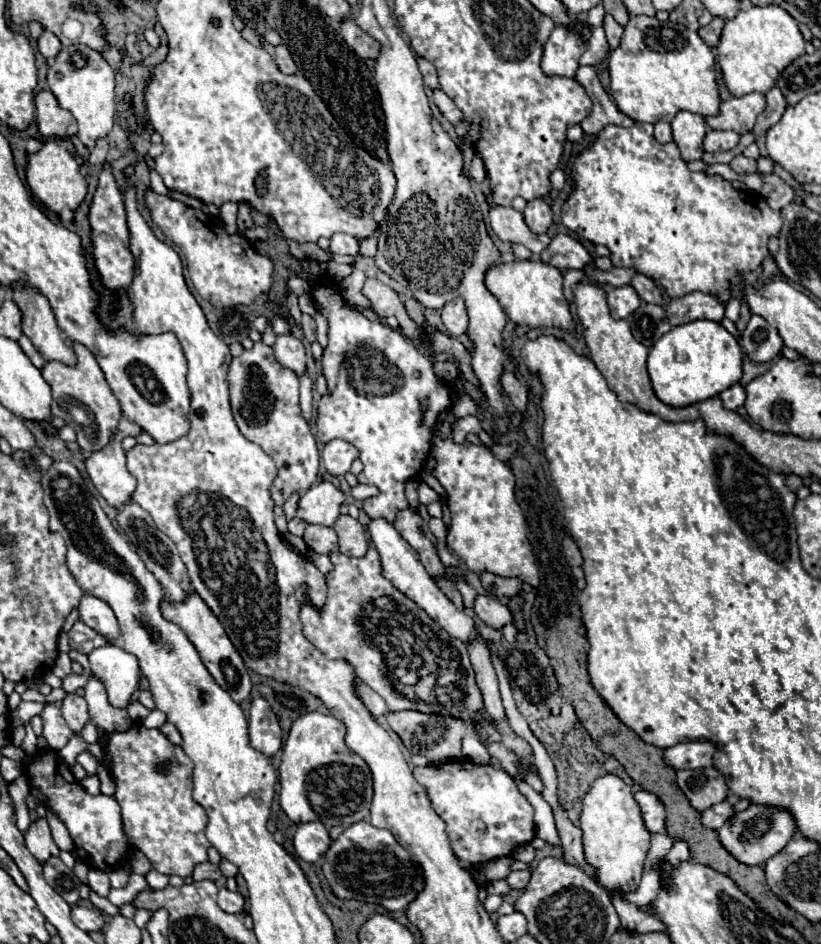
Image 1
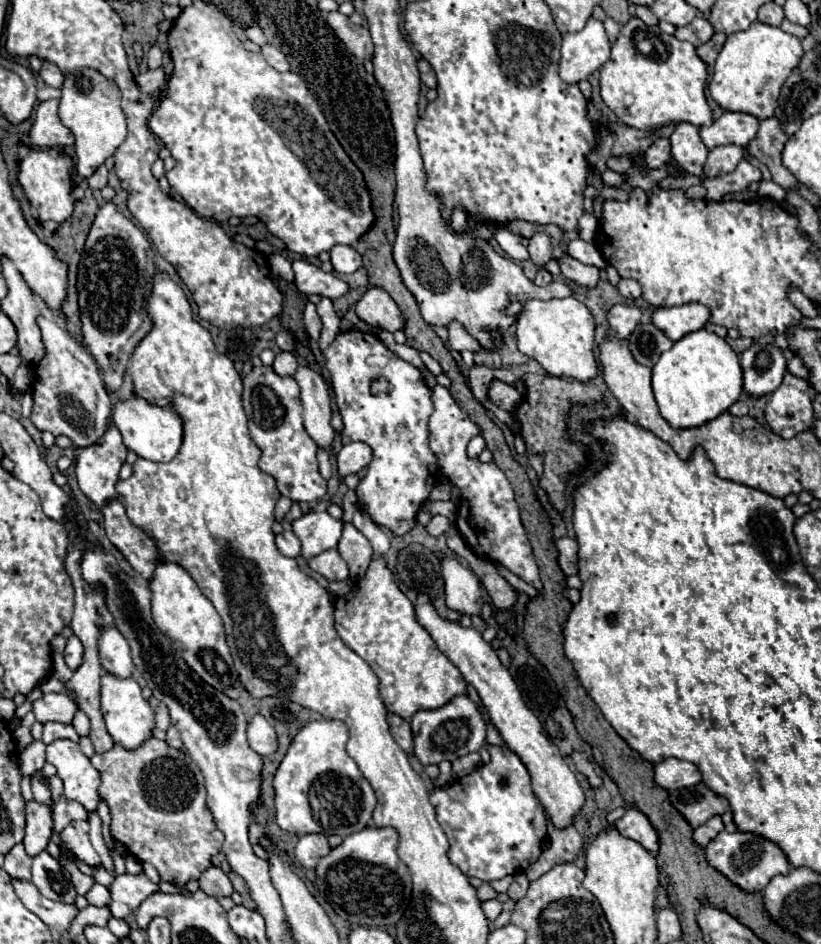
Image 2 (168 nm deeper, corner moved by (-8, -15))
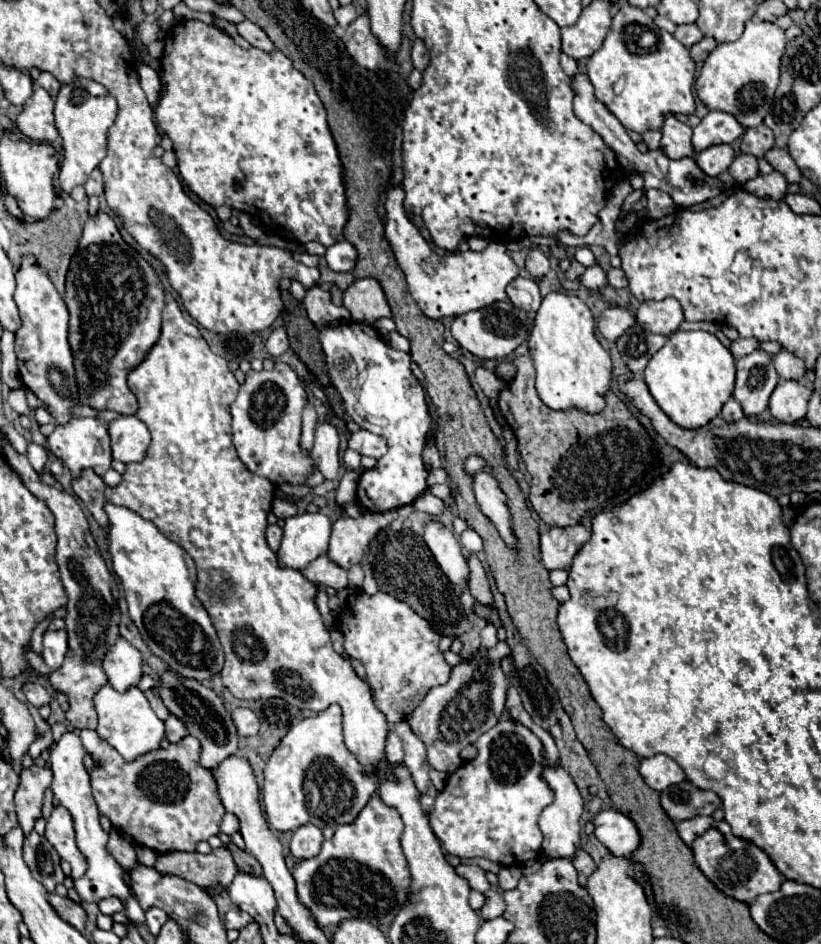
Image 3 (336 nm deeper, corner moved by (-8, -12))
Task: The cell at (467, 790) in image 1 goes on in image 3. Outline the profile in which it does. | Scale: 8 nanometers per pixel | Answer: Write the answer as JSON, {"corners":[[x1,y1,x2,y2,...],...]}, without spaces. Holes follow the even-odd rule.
{"corners":[[510,718,498,720,488,732,484,732,476,742,476,758,462,764,446,782,444,790,438,794,434,810,430,812,430,826,436,838,444,844,444,850,458,858,488,858,502,866,524,866,524,862,540,856,542,832,538,828,538,816,544,806,552,804,554,792,542,776,542,742,540,738]]}

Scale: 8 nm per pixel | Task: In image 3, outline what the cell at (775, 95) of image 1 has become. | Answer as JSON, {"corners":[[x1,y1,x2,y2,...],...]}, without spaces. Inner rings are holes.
{"corners":[[764,124,756,126,756,128,748,128,744,134,742,134,742,140,740,140,740,150,742,154,752,154,752,156,764,156,766,150,770,150,774,144,772,144,774,136,772,136,772,130]]}

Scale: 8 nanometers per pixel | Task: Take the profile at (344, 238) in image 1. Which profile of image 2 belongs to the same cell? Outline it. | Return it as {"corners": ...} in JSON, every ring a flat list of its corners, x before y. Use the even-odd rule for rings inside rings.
{"corners":[[348,245,332,247,330,257,332,257,332,265,336,273,354,273,358,267,362,267,360,253]]}

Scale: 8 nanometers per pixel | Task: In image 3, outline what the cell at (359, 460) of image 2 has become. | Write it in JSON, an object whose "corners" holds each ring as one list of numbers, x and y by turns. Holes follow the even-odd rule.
{"corners":[[358,430,356,434,352,434,348,448,358,450,362,456,374,456,374,458,380,458,388,452,386,440,378,434,368,432,368,430]]}

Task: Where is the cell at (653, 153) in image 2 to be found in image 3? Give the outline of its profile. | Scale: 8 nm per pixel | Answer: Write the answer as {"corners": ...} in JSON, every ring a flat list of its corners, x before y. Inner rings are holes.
{"corners":[[648,130,642,134,642,140,648,146,648,150,658,150,660,148,660,136,662,134,658,130]]}

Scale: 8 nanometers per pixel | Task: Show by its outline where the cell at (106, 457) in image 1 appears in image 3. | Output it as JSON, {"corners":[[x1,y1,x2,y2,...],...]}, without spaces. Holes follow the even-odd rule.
{"corners":[[74,416,66,424,58,424,54,432,48,436,48,450,56,458,60,458,62,464,68,466,74,476,76,472,80,472,80,468,92,468,98,476,104,476,104,472,112,464,108,428,98,418,76,418]]}

